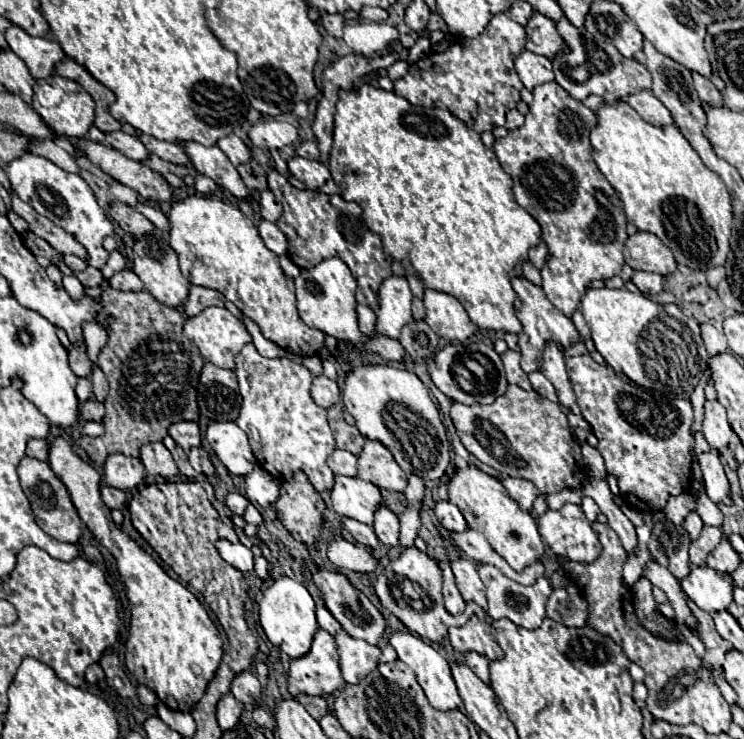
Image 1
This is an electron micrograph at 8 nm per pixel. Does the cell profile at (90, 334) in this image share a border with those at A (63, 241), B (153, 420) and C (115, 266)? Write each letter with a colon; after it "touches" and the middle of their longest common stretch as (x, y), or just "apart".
A: apart
B: touches (106, 339)
C: apart

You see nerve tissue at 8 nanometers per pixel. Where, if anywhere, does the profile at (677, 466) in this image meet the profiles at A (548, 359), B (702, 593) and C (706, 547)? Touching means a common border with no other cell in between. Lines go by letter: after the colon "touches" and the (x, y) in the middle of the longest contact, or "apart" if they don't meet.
A: touches (572, 385)
B: apart
C: apart

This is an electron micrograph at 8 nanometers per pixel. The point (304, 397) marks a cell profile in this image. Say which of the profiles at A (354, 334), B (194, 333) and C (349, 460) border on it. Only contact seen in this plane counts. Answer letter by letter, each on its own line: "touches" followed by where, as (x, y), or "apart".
A: apart
B: touches (237, 354)
C: touches (327, 462)

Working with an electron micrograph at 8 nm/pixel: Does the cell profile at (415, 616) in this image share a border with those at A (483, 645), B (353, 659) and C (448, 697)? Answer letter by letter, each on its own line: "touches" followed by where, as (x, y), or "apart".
A: touches (454, 626)
B: apart
C: touches (420, 636)

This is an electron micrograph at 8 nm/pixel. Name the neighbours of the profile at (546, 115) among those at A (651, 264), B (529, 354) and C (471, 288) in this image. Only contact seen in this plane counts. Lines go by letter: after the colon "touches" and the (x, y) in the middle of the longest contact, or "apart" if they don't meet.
A: touches (623, 252)
B: touches (553, 303)
C: touches (514, 195)

